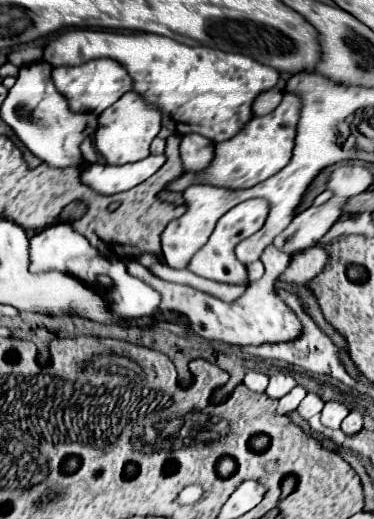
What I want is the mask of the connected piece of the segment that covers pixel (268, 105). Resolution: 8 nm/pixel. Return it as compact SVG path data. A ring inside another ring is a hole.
M272 87L264 93L260 93L260 97L256 97L256 103L252 103L252 113L254 115L268 115L270 111L274 111L278 107L282 99L282 91L278 87Z

